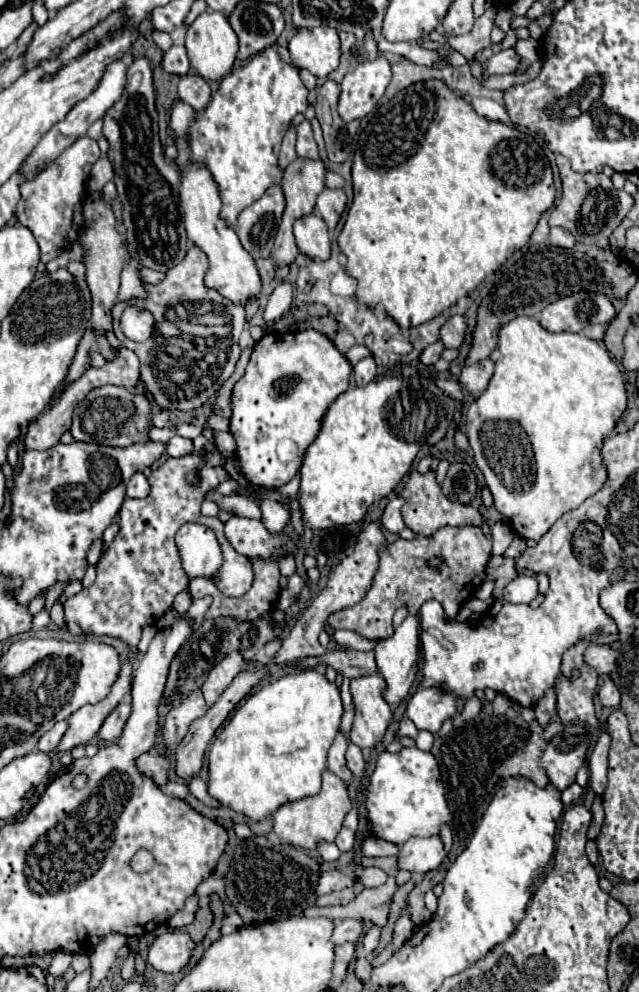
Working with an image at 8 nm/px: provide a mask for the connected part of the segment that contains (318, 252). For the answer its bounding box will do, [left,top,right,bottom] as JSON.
[293,212,331,260]

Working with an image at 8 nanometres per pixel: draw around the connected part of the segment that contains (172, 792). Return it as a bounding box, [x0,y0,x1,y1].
[159,780,189,800]

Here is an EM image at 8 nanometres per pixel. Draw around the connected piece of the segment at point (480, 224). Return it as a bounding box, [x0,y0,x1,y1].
[339,80,555,328]

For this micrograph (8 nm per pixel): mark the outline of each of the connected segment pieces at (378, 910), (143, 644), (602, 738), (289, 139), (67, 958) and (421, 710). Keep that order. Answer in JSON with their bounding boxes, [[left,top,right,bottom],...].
[[303,876,397,926],[137,626,157,656],[589,732,611,794],[279,128,297,170],[49,952,71,976],[405,690,457,734]]

